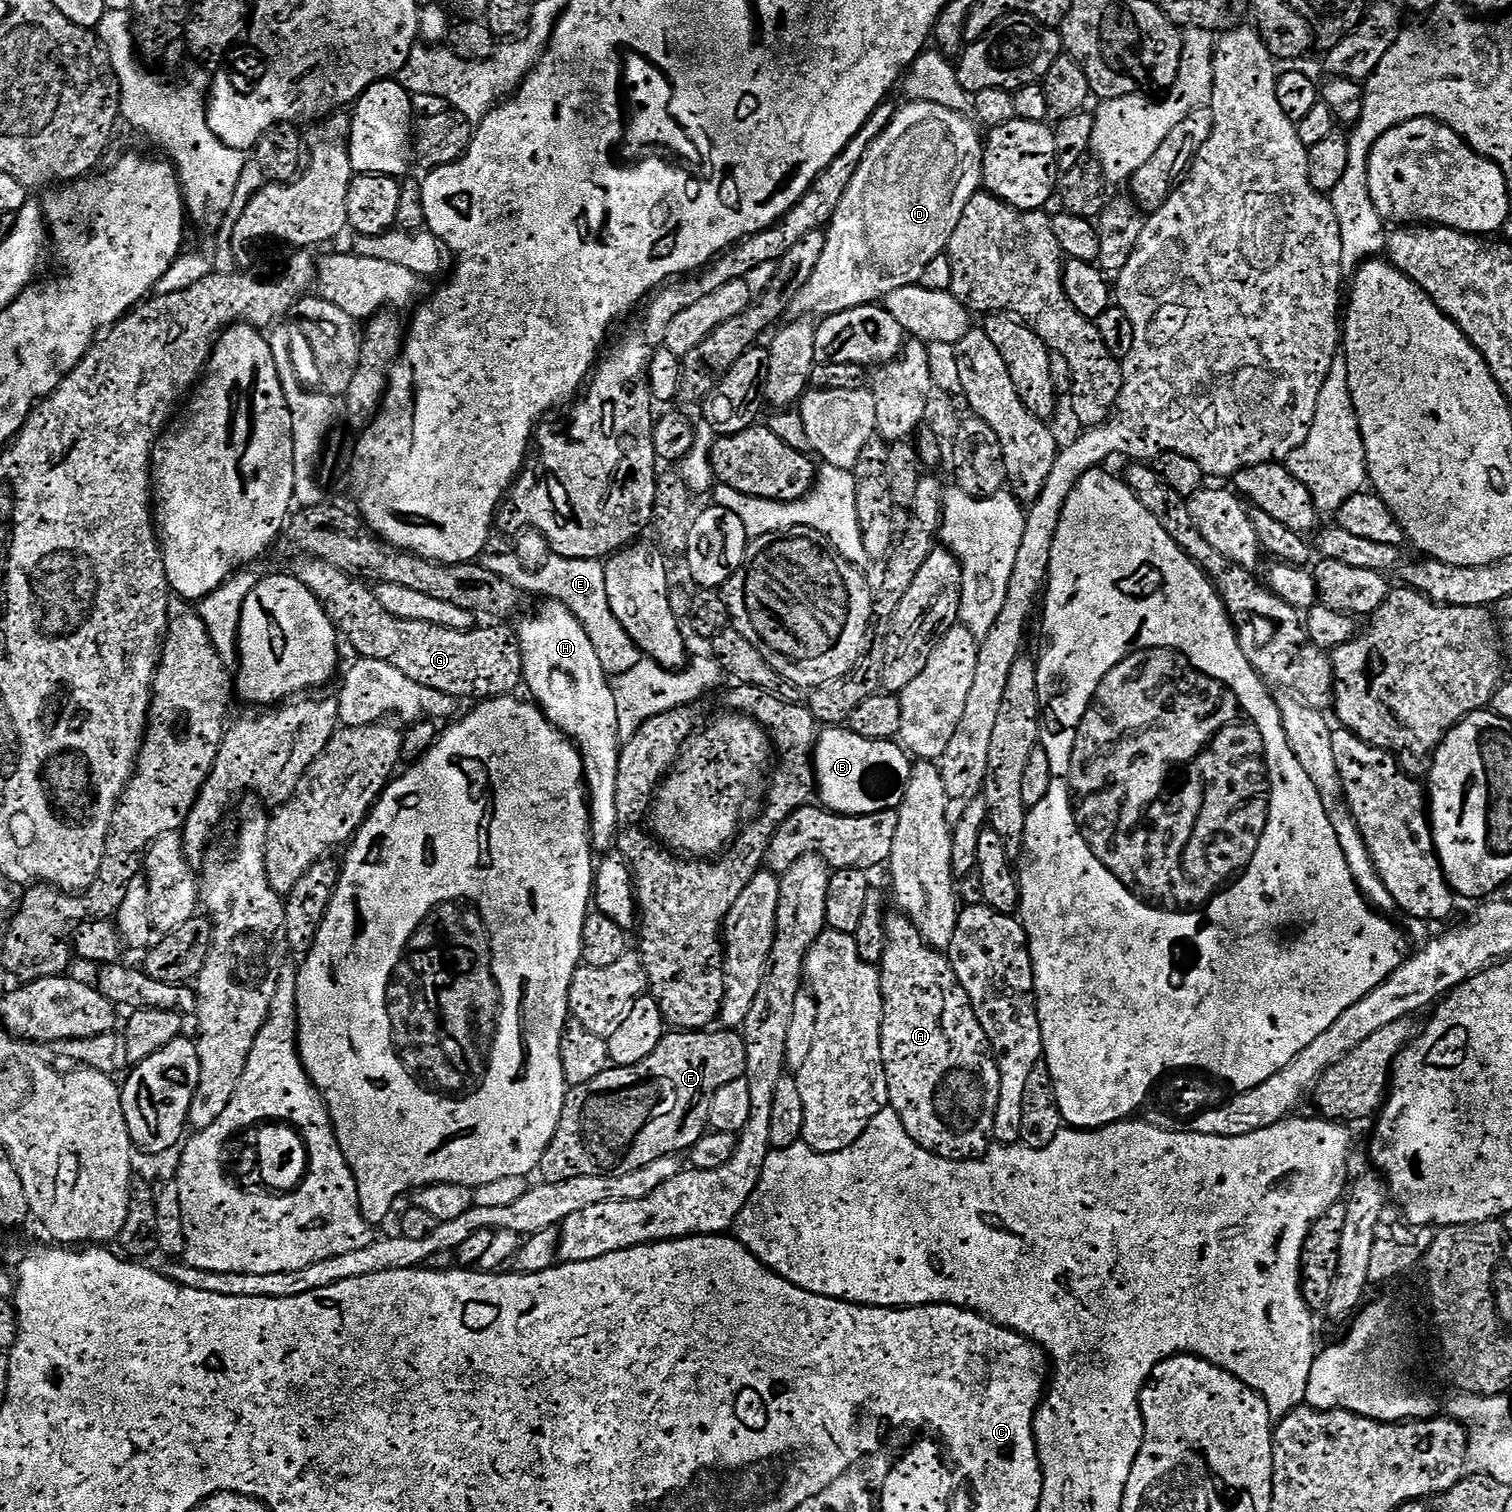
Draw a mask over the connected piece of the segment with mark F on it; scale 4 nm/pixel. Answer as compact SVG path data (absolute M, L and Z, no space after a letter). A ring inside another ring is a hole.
M736 1030L665 1031L658 1050L644 1061L648 1073L638 1074L636 1081L619 1088L600 1088L590 1092L582 1114L578 1116L578 1136L588 1162L594 1168L594 1176L631 1176L634 1170L650 1166L654 1158L687 1153L703 1138L708 1128L710 1098L718 1094L722 1086L746 1076L746 1046L743 1035Z

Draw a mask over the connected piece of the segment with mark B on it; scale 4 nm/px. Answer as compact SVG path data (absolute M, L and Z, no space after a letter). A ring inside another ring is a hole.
M830 726L817 741L813 769L816 792L823 807L837 815L869 816L895 805L895 796L912 771L912 762L897 741L863 738L845 727Z

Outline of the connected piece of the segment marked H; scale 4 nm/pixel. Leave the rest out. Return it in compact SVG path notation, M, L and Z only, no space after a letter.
M549 599L540 608L537 616L524 620L520 624L520 652L524 663L523 683L532 691L535 701L544 717L569 740L575 744L584 759L584 783L588 798L588 824L590 825L590 843L597 853L604 854L616 843L618 828L618 806L616 805L616 783L618 782L618 758L622 741L618 732L618 711L614 694L609 684L610 677L604 672L597 651L582 622L558 600Z

